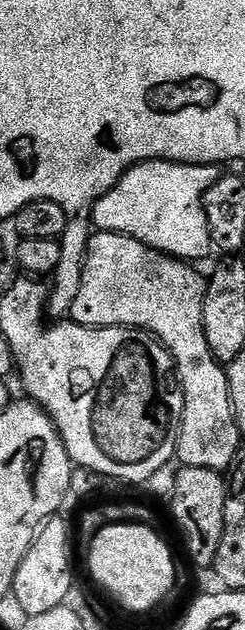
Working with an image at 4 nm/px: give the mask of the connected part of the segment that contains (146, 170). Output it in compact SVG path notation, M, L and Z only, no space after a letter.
M150 161L139 163L126 171L122 179L91 208L94 228L107 233L129 235L133 239L146 243L154 251L161 252L166 257L182 261L201 259L211 251L209 241L209 226L205 216L205 194L211 185L222 178L223 171L217 165L198 165L195 163L170 163L168 161Z

